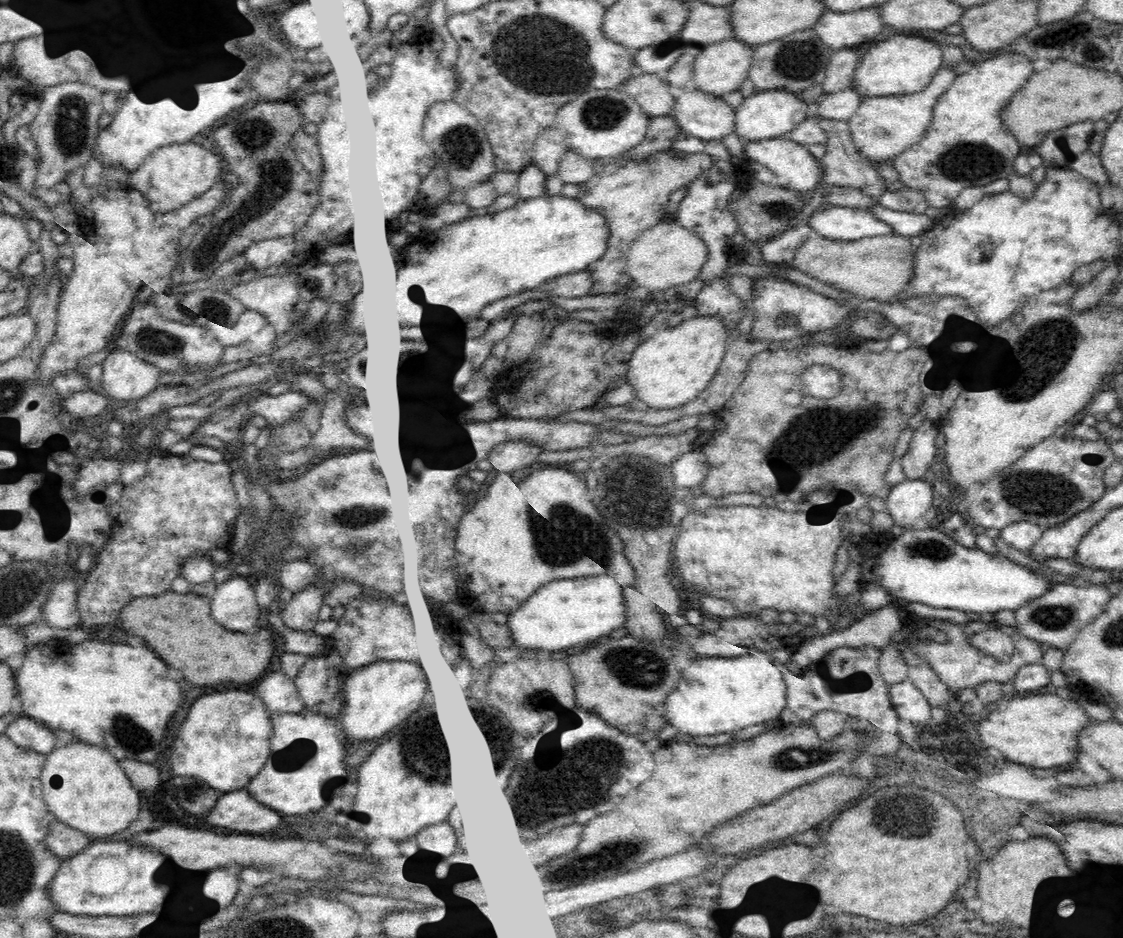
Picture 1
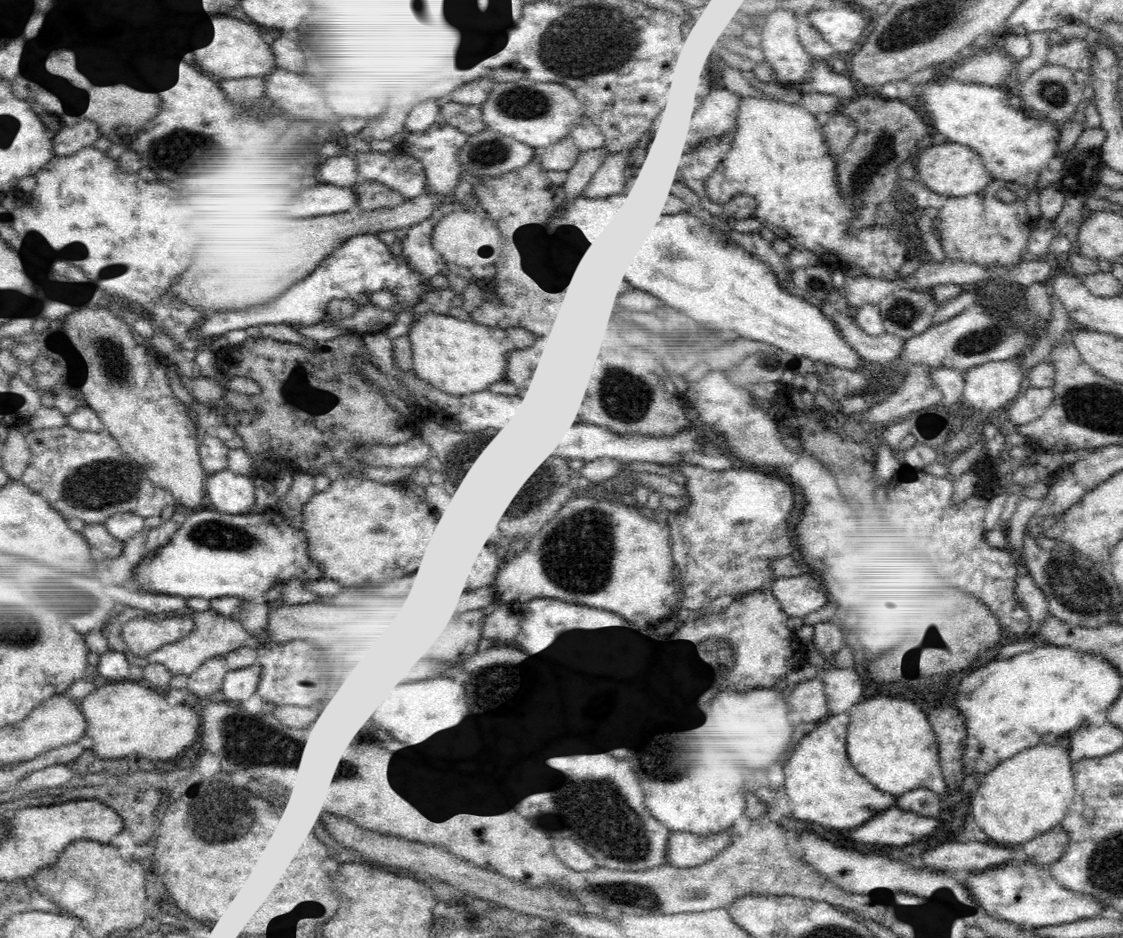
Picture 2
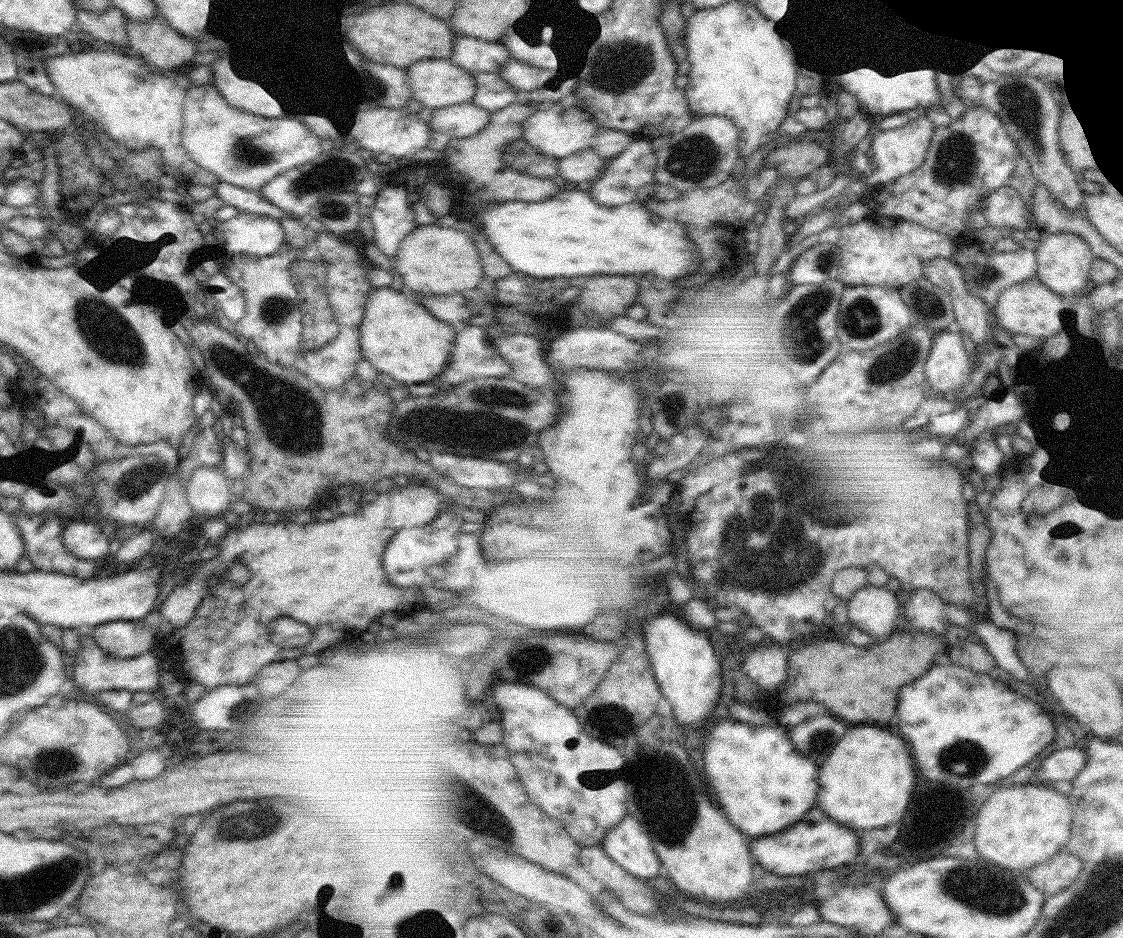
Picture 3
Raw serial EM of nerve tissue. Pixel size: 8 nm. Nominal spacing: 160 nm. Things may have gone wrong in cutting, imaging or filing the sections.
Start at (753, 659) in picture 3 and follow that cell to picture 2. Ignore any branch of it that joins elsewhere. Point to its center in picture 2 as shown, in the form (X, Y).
(809, 698)

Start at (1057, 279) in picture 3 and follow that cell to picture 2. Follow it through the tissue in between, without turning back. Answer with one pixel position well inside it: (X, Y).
(1103, 235)

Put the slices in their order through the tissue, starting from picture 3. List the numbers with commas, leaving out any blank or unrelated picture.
3, 1, 2

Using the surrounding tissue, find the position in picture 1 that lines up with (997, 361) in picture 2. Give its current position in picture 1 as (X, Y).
(104, 351)

